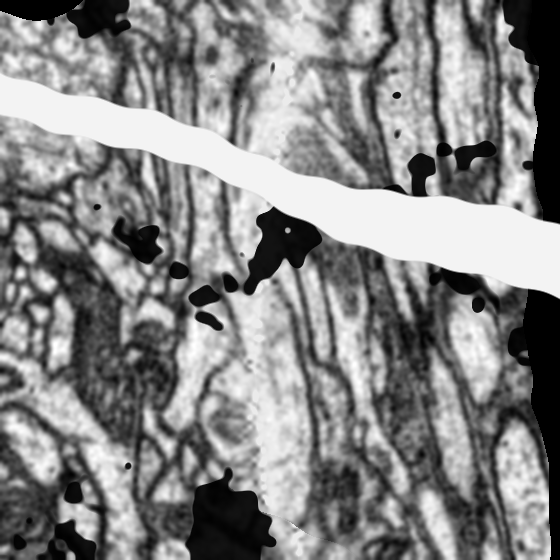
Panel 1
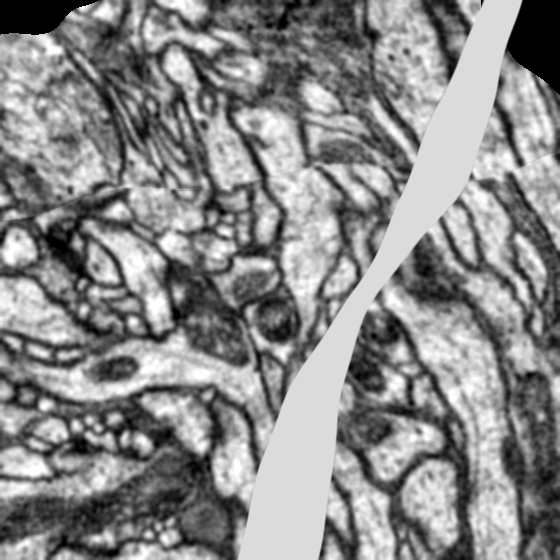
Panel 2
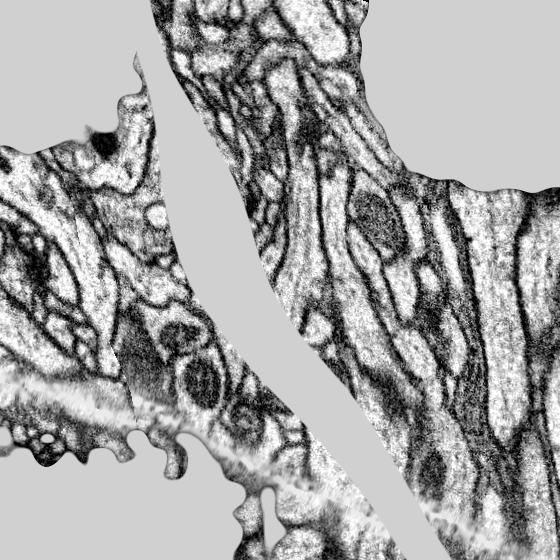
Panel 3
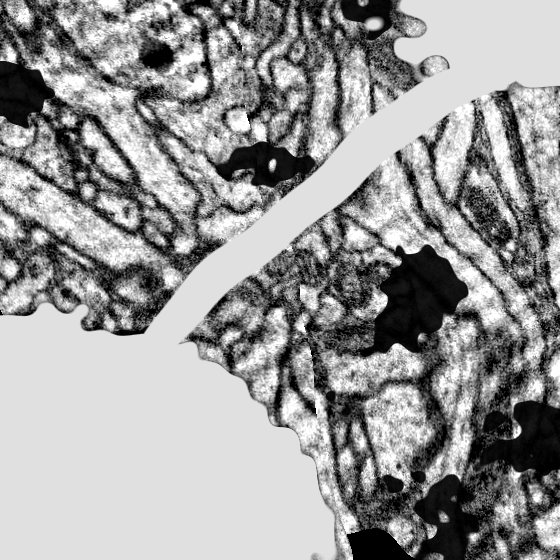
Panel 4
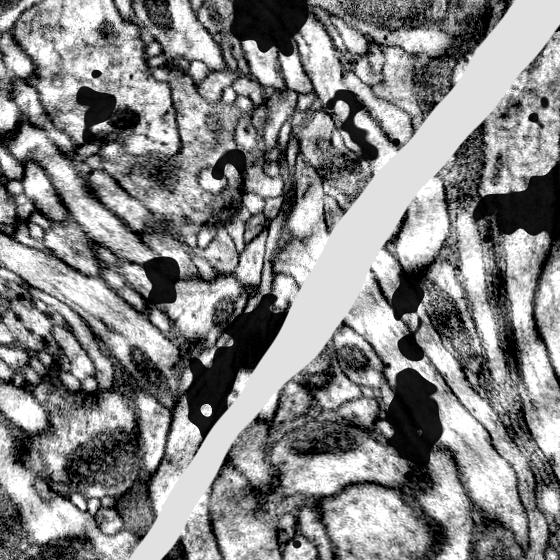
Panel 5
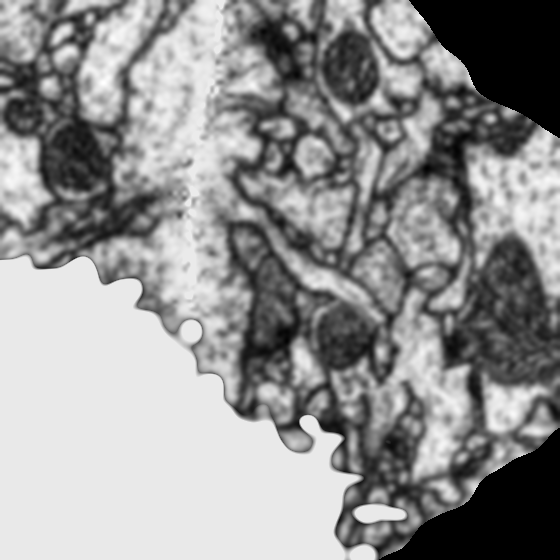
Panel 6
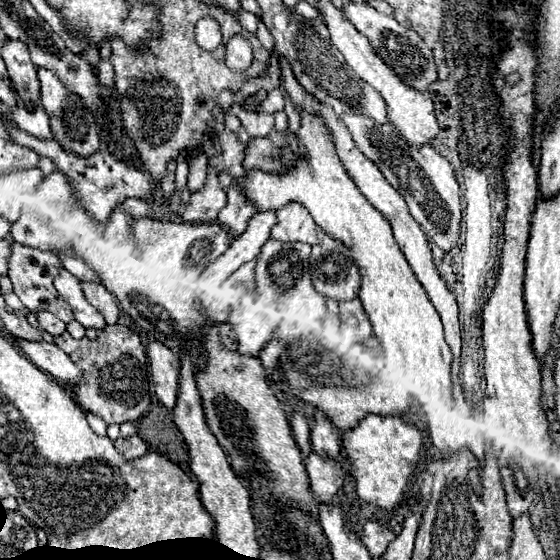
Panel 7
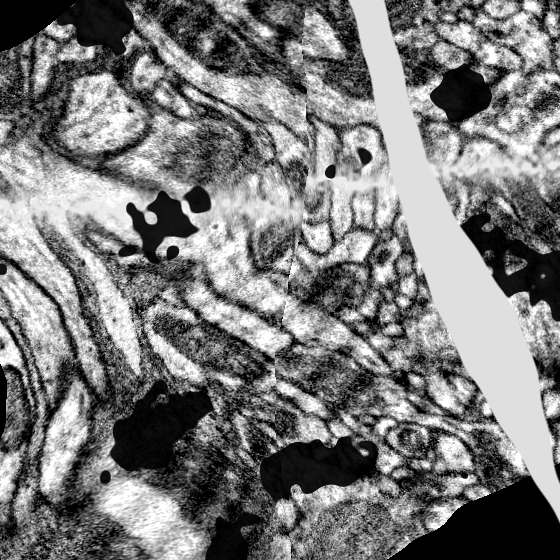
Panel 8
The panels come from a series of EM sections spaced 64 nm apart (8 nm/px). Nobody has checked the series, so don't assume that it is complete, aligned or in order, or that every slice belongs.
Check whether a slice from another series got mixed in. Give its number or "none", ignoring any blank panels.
6

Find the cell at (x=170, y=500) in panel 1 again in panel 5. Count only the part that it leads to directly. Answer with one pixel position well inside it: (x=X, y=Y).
(x=294, y=402)

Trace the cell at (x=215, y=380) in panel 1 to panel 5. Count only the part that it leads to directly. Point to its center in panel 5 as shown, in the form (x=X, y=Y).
(x=284, y=292)

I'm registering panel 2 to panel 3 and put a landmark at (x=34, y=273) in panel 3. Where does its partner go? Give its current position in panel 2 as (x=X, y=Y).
(x=71, y=263)

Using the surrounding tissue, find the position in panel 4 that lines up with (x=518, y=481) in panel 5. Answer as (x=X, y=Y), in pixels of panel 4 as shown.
(x=525, y=341)

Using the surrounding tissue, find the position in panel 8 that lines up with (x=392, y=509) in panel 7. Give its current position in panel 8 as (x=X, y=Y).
(x=74, y=77)

